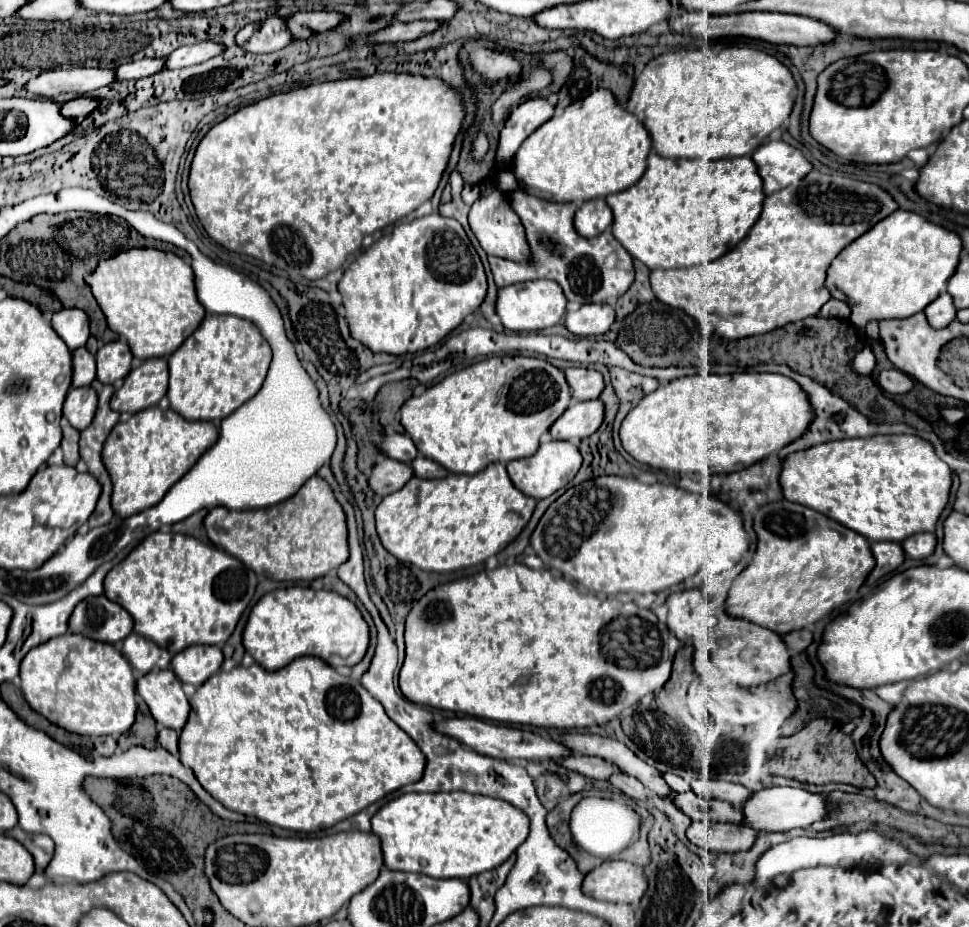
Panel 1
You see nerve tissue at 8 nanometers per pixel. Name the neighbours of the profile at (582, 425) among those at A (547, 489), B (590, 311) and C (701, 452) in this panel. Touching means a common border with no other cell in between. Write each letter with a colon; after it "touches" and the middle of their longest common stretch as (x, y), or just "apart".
A: touches (566, 440)
B: apart
C: apart

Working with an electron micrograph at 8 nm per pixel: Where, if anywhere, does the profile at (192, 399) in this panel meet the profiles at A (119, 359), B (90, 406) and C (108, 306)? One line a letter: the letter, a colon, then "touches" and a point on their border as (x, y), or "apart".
A: apart
B: apart
C: touches (188, 337)

